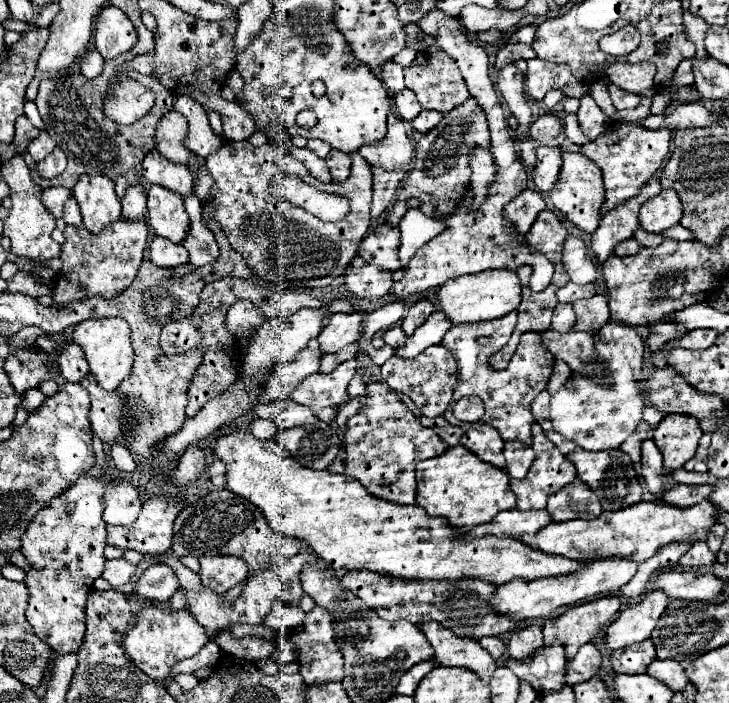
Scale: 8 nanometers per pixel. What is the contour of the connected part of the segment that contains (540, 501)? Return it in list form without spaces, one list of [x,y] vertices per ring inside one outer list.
[[[554,448],[552,452],[538,454],[528,476],[522,480],[510,478],[510,488],[518,498],[518,508],[546,508],[548,496],[562,490],[576,478],[576,468],[566,456]]]

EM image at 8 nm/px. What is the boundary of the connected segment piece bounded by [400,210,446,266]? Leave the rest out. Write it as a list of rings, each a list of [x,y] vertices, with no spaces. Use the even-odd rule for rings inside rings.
[[[408,210],[400,220],[400,234],[402,234],[400,264],[402,266],[408,264],[416,248],[420,248],[420,244],[426,244],[428,240],[444,232],[444,228],[446,228],[444,220],[432,220],[424,216],[420,210]]]

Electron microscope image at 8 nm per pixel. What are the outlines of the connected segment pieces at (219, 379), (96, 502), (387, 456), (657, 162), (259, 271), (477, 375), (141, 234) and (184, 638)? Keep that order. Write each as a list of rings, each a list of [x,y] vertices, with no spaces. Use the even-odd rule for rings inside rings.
[[[226,276],[220,278],[216,282],[210,282],[202,294],[200,294],[200,306],[198,312],[190,318],[190,320],[178,320],[178,322],[170,322],[162,328],[160,334],[160,346],[166,354],[178,354],[178,352],[186,352],[188,348],[192,348],[192,344],[200,344],[204,348],[204,360],[202,366],[198,370],[190,384],[188,390],[188,406],[186,406],[186,416],[195,416],[198,411],[212,398],[220,395],[225,391],[237,378],[236,352],[234,350],[234,340],[232,336],[228,336],[228,330],[224,328],[224,316],[228,312],[228,308],[236,302],[248,298],[252,300],[266,318],[286,318],[292,316],[292,312],[300,310],[300,308],[316,308],[320,306],[318,298],[312,298],[310,292],[306,290],[288,290],[288,292],[278,292],[278,290],[270,290],[268,286],[262,286],[256,278],[250,280],[242,280],[242,278],[234,278],[234,276]]]
[[[82,476],[72,488],[56,496],[44,512],[38,512],[22,536],[20,550],[32,564],[24,580],[30,590],[26,618],[36,636],[58,654],[76,652],[84,642],[86,598],[106,562],[106,524],[102,520],[106,488],[104,476]]]
[[[368,382],[368,398],[358,414],[346,422],[344,466],[350,478],[356,478],[370,494],[394,504],[416,502],[414,468],[420,460],[442,454],[448,448],[440,436],[424,428],[420,420],[400,402],[400,396],[386,384]]]
[[[566,114],[562,120],[564,120],[566,138],[570,142],[578,144],[580,154],[590,158],[604,174],[604,188],[606,188],[606,196],[608,196],[608,200],[604,202],[604,212],[608,212],[608,210],[624,204],[632,196],[636,196],[644,188],[644,184],[660,172],[662,162],[666,160],[666,156],[670,152],[672,134],[666,128],[646,130],[638,124],[618,124],[616,128],[604,130],[596,140],[588,140],[586,134],[582,134],[582,130],[580,130],[576,114]]]
[[[248,140],[226,142],[216,154],[210,154],[206,158],[206,166],[216,182],[210,200],[216,206],[214,220],[228,236],[232,248],[244,256],[258,278],[266,280],[268,284],[280,286],[280,282],[286,280],[344,274],[346,266],[358,252],[358,246],[368,232],[372,198],[370,164],[360,156],[360,152],[352,152],[350,158],[352,172],[348,180],[342,182],[340,188],[336,188],[336,194],[346,196],[352,208],[344,220],[334,223],[318,220],[304,208],[278,200],[270,192],[276,168],[272,152],[268,152],[268,144],[252,146]]]
[[[516,310],[508,312],[500,320],[456,324],[446,332],[442,342],[454,352],[454,356],[458,360],[458,384],[456,384],[456,392],[454,392],[450,404],[448,404],[448,410],[444,412],[444,418],[452,426],[460,426],[460,428],[466,430],[468,424],[466,422],[458,424],[458,420],[452,416],[452,406],[462,396],[476,394],[476,396],[482,398],[484,408],[486,408],[480,424],[494,426],[504,440],[520,440],[524,444],[530,444],[532,442],[534,416],[532,416],[526,404],[532,404],[532,400],[542,390],[546,390],[546,384],[548,384],[550,372],[552,372],[552,364],[554,364],[554,356],[544,348],[544,344],[540,344],[540,338],[536,334],[526,332],[520,338],[520,344],[518,344],[514,356],[510,358],[508,367],[504,370],[496,370],[490,364],[490,356],[494,356],[496,352],[500,352],[506,346],[514,326],[516,326]]]
[[[118,220],[104,228],[100,234],[90,234],[86,228],[66,226],[64,230],[66,244],[61,246],[62,269],[52,288],[54,306],[68,306],[74,300],[92,298],[92,296],[118,296],[124,292],[138,274],[142,264],[148,226],[144,220],[126,222]]]
[[[146,604],[136,614],[136,622],[134,626],[130,626],[124,638],[124,648],[126,648],[126,654],[132,658],[132,662],[144,674],[148,674],[152,680],[164,682],[170,676],[172,664],[198,654],[206,642],[208,642],[208,634],[204,626],[198,624],[196,616],[190,610],[186,608],[172,610],[160,604]]]

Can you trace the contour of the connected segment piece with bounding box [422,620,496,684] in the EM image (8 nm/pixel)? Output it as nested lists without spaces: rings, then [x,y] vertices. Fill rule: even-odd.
[[[424,620],[422,632],[434,648],[434,660],[440,666],[462,666],[478,674],[484,684],[490,682],[496,670],[496,660],[480,648],[478,640],[460,638],[448,628],[436,624],[434,620]]]

